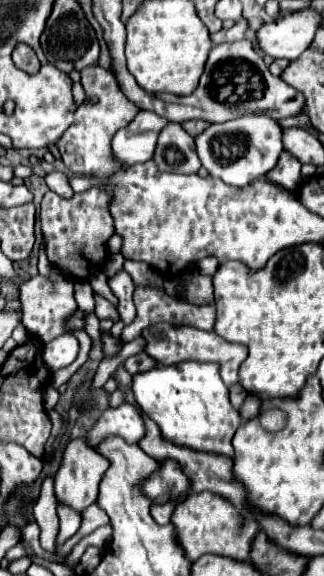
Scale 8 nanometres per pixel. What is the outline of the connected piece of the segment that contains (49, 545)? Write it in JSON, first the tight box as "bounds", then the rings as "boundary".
{"bounds":[33,479,59,553],"boundary":[[[45,479],[41,487],[41,497],[33,507],[33,517],[41,529],[41,547],[49,553],[55,549],[55,537],[59,531],[59,517],[55,507],[55,495],[53,495],[53,481]]]}

